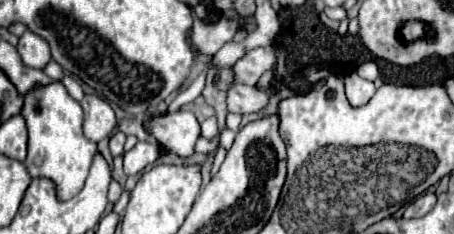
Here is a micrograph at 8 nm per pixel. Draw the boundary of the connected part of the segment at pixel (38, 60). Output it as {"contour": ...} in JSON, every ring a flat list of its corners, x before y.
{"contour":[[28,30,20,36,16,50,18,50,24,66,44,68,50,62,48,42,46,40,40,40,40,36,36,36,36,34,28,32]]}

